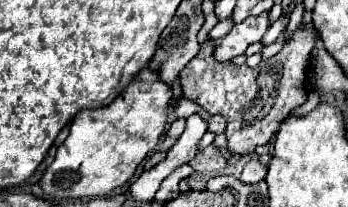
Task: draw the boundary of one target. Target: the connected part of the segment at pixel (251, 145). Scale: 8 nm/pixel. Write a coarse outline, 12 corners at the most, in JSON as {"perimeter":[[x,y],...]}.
{"perimeter":[[316,29],[258,67],[216,61],[180,73],[186,99],[226,117],[226,151],[252,157],[308,97]]}

